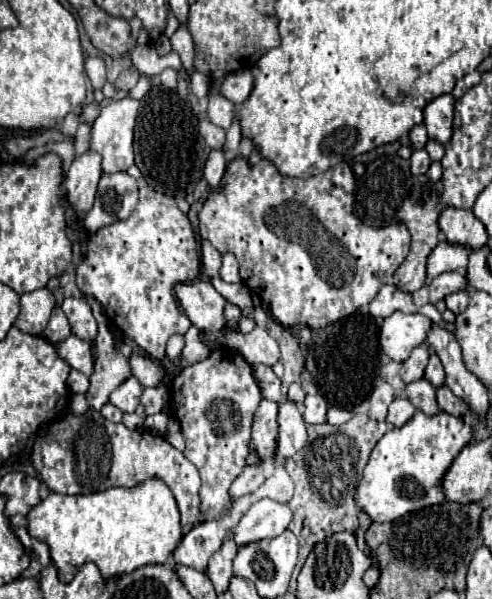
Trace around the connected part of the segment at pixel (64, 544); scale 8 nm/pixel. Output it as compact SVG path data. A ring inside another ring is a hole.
M149 478L135 488L107 488L87 496L49 494L27 514L29 534L47 542L59 578L69 582L83 562L95 562L105 578L129 574L147 564L165 564L183 540L177 502L161 478Z

